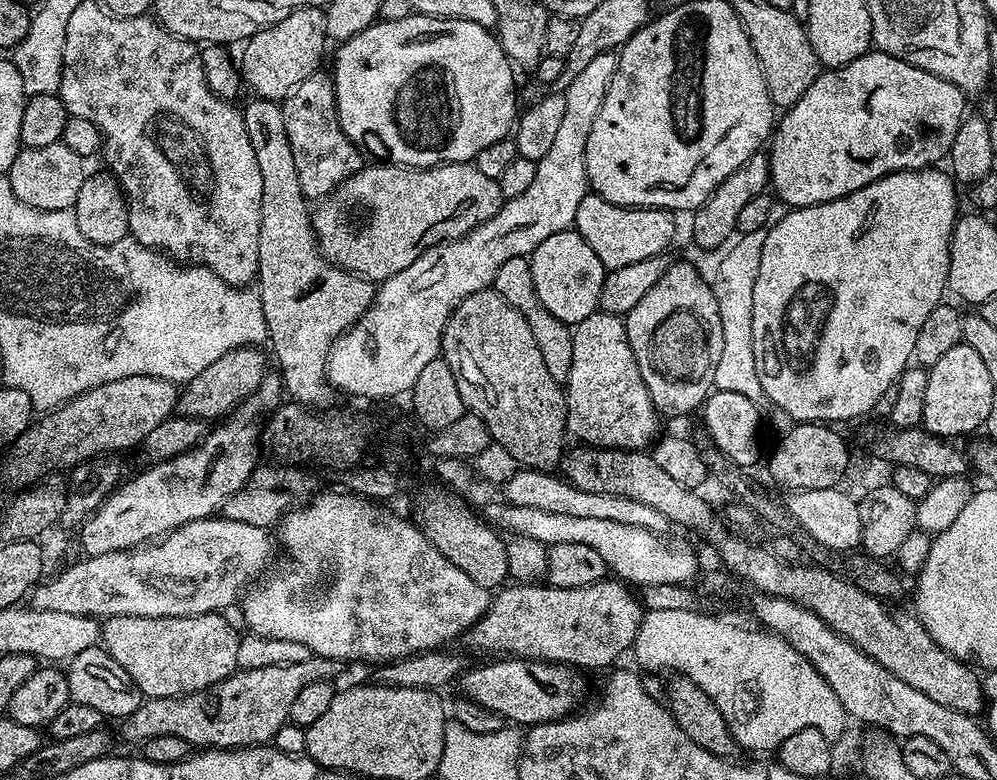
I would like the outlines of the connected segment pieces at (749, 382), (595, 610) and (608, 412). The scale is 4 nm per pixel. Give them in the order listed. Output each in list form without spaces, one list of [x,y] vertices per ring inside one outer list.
[[[765,229],[741,235],[723,253],[725,256],[721,258],[720,265],[716,268],[716,280],[714,279],[718,314],[722,314],[722,358],[718,358],[718,366],[714,370],[713,385],[721,392],[742,394],[758,406],[768,404],[768,395],[766,390],[762,390],[762,382],[758,382],[758,370],[754,366],[754,282],[758,278],[758,266],[762,262],[762,246],[766,246]]]
[[[616,578],[577,588],[512,582],[489,599],[486,614],[474,622],[462,640],[476,652],[496,652],[492,654],[504,658],[551,660],[553,664],[570,664],[581,670],[604,668],[635,645],[644,614],[637,593]]]
[[[598,310],[572,328],[574,359],[566,381],[568,432],[593,448],[644,450],[657,439],[658,413],[638,370],[621,317]]]

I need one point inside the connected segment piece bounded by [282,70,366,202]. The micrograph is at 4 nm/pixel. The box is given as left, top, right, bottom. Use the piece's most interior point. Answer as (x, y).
(324, 157)

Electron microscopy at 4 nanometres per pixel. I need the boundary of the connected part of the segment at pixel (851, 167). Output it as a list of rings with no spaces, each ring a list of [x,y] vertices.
[[[870,50],[866,54],[854,58],[854,62],[845,64],[842,68],[821,71],[820,75],[816,77],[816,81],[810,86],[810,90],[806,90],[806,94],[802,94],[802,98],[798,98],[798,102],[794,102],[794,106],[787,109],[775,125],[770,137],[770,147],[766,152],[771,191],[774,193],[775,199],[779,203],[781,200],[782,203],[788,204],[784,206],[789,209],[809,208],[815,204],[825,204],[831,200],[854,194],[854,190],[862,190],[862,186],[883,176],[889,176],[891,172],[916,172],[920,168],[939,165],[941,163],[939,160],[943,161],[949,155],[960,124],[966,119],[964,100],[966,100],[966,94],[958,86],[954,86],[918,66],[910,66],[910,62],[902,62],[879,50]]]

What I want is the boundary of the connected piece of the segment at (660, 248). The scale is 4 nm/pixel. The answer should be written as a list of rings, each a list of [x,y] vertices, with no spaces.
[[[589,194],[578,205],[574,231],[584,239],[586,246],[590,246],[590,250],[594,250],[594,254],[598,254],[605,269],[611,270],[667,253],[676,236],[676,220],[677,217],[665,208],[627,208]]]

